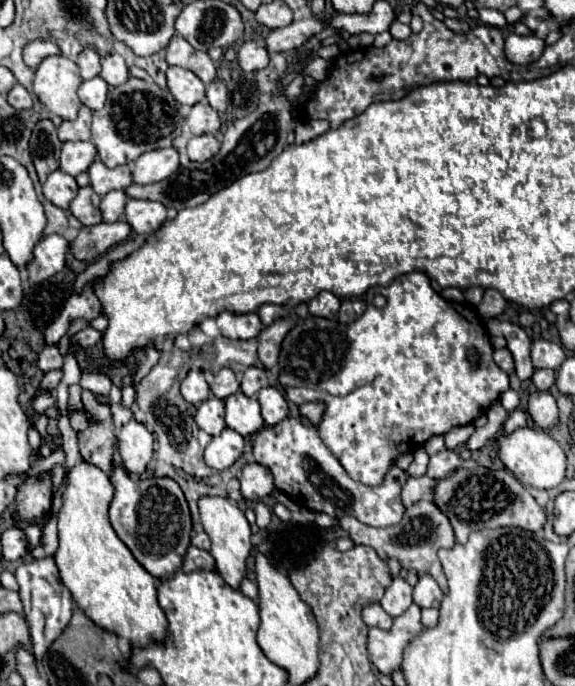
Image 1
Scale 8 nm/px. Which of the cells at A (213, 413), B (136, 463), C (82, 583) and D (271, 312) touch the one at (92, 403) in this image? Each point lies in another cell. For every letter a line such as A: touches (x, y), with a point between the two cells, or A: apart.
A: apart
B: touches (115, 445)
C: touches (94, 465)
D: apart

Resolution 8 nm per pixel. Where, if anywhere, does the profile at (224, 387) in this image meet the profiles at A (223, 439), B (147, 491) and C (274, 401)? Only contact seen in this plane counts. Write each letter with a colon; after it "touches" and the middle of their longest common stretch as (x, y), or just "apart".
A: apart
B: apart
C: apart

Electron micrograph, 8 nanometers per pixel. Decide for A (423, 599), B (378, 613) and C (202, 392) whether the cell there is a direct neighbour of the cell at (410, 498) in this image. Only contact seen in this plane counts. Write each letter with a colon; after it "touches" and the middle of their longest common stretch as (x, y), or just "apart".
A: apart
B: apart
C: apart

